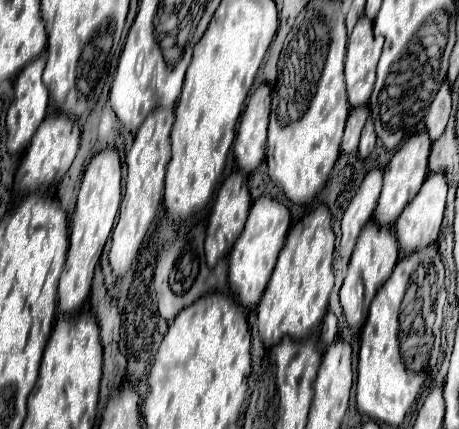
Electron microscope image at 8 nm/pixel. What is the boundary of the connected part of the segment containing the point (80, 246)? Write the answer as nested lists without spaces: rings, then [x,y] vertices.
[[[106,148],[106,150],[98,152],[86,166],[86,172],[84,172],[82,184],[80,184],[80,192],[78,192],[78,200],[76,200],[76,210],[72,214],[72,224],[70,224],[68,260],[66,260],[64,272],[60,276],[60,286],[58,286],[58,308],[64,314],[78,312],[90,292],[94,266],[100,260],[106,238],[118,216],[120,178],[122,178],[120,158],[114,148]]]

